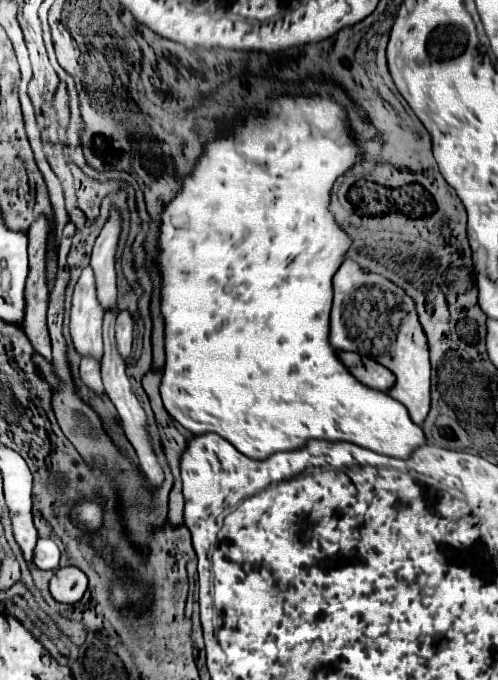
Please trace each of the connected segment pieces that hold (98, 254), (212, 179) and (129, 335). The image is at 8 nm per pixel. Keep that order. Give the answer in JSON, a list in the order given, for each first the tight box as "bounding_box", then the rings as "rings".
[{"bounding_box":[89,212,121,312],"rings":[[[113,212],[95,242],[95,248],[91,254],[91,264],[89,264],[95,274],[97,298],[99,298],[99,304],[105,308],[105,312],[115,310],[115,296],[117,296],[115,250],[117,250],[119,232],[121,232],[119,216],[117,216],[117,212]]]},{"bounding_box":[155,94,427,460],"rings":[[[281,94],[281,96],[275,96],[275,98],[269,98],[267,102],[267,110],[263,114],[247,114],[243,116],[243,120],[237,120],[233,124],[233,128],[225,130],[223,136],[215,138],[215,140],[209,140],[203,144],[203,152],[199,154],[191,174],[187,174],[181,184],[179,184],[179,190],[177,194],[173,196],[173,200],[163,208],[161,212],[161,226],[159,226],[159,238],[157,238],[157,250],[159,254],[155,256],[155,266],[161,274],[161,314],[163,314],[163,320],[165,320],[165,368],[163,368],[163,378],[161,378],[161,398],[163,398],[163,404],[165,404],[165,410],[189,432],[193,432],[195,436],[199,434],[205,434],[205,432],[215,432],[219,436],[223,436],[225,440],[229,440],[241,454],[245,454],[247,458],[253,458],[253,460],[265,460],[269,458],[271,454],[275,452],[281,452],[281,450],[297,450],[297,448],[303,448],[309,440],[329,440],[329,442],[351,442],[351,444],[357,444],[361,448],[367,448],[367,450],[373,450],[377,454],[385,454],[385,456],[393,456],[393,458],[409,458],[411,452],[423,444],[427,444],[425,440],[425,434],[421,430],[421,426],[417,426],[411,418],[409,418],[409,412],[407,408],[397,402],[395,398],[391,398],[389,394],[385,392],[377,392],[369,386],[363,386],[345,366],[343,362],[339,360],[339,356],[335,354],[333,346],[329,344],[329,312],[331,312],[331,300],[333,300],[333,286],[331,286],[331,278],[333,274],[337,272],[337,268],[343,264],[343,256],[345,252],[349,250],[351,246],[351,238],[349,234],[335,222],[335,216],[333,212],[329,210],[329,204],[331,204],[331,188],[335,184],[335,180],[345,174],[347,170],[351,170],[355,164],[359,164],[361,160],[361,150],[351,134],[351,128],[349,128],[349,122],[347,122],[347,116],[343,112],[343,106],[335,100],[335,98],[325,98],[325,96],[293,96],[293,94]]]},{"bounding_box":[115,312,133,360],"rings":[[[119,312],[115,320],[115,338],[117,338],[117,350],[123,360],[131,354],[131,340],[133,340],[133,320],[129,312]]]}]

